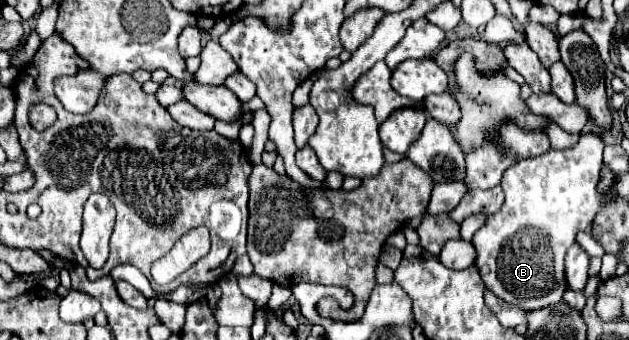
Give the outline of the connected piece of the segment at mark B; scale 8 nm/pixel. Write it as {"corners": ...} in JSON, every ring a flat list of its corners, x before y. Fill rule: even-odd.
{"corners":[[583,132,579,136,579,142,567,150,549,150,547,154,527,158,505,170,505,202,495,214,487,216,483,230,477,230,477,234,473,236,473,246,477,248,475,266,479,268,483,282,487,282,487,290,527,312,557,304,561,300,563,292,567,290,565,254,575,242,577,232,585,230,599,210,597,182,603,162,603,146,605,144,599,134]]}

